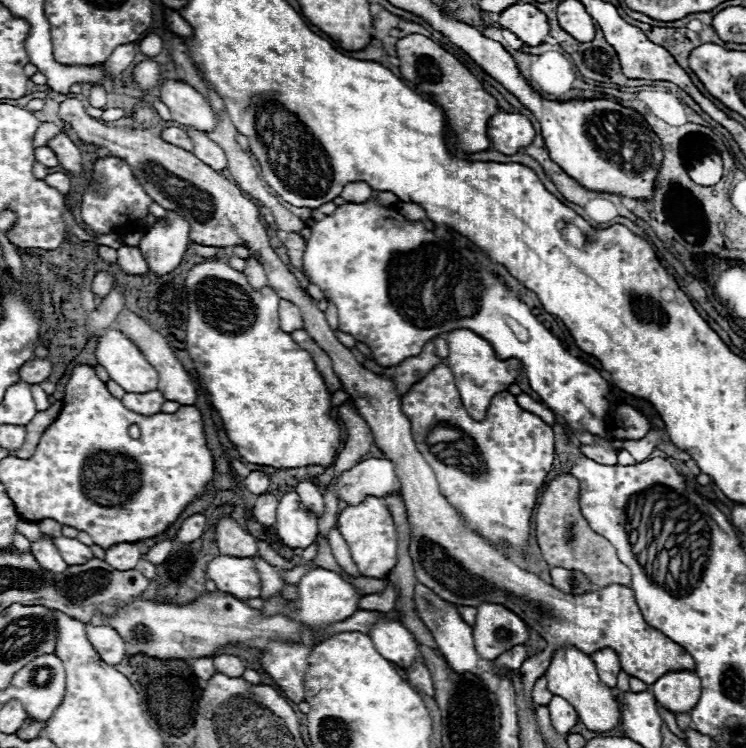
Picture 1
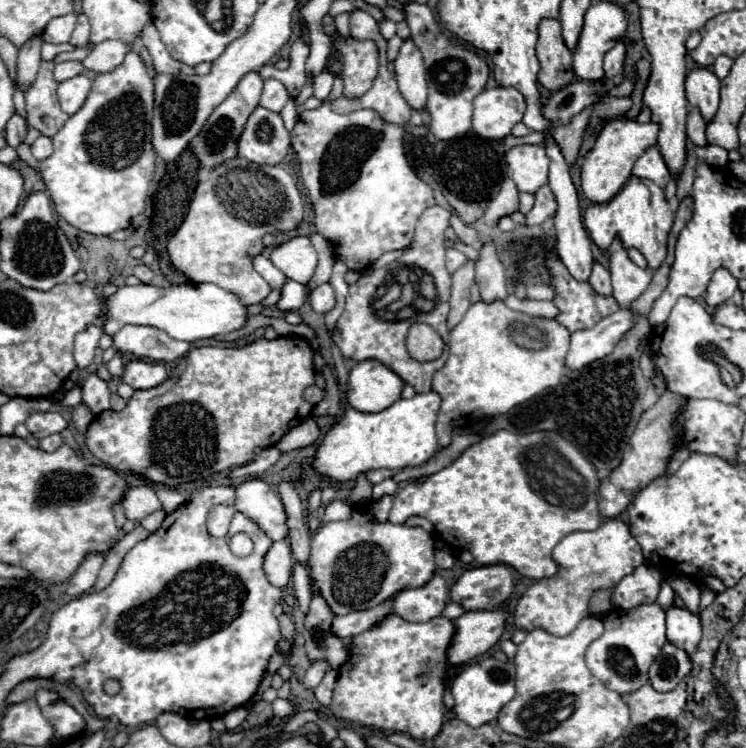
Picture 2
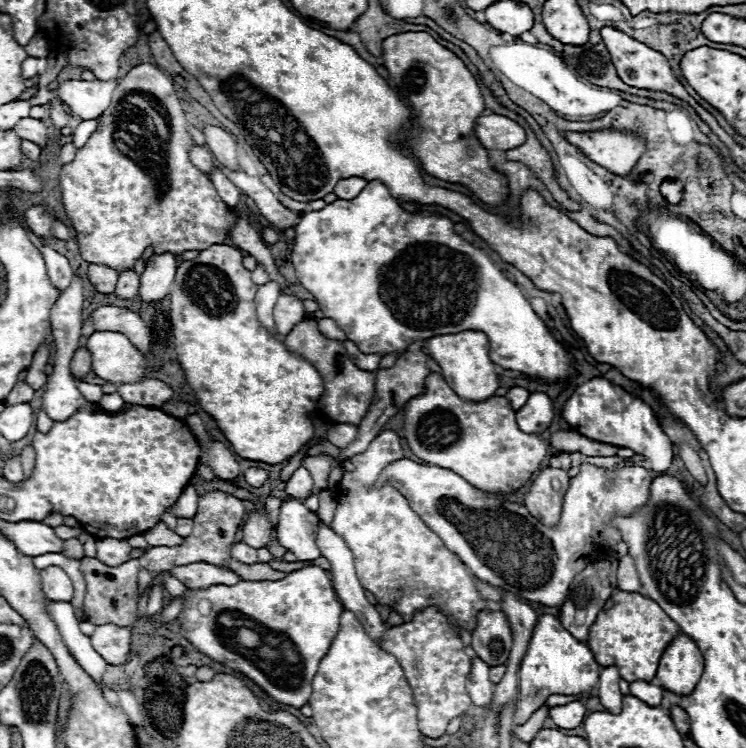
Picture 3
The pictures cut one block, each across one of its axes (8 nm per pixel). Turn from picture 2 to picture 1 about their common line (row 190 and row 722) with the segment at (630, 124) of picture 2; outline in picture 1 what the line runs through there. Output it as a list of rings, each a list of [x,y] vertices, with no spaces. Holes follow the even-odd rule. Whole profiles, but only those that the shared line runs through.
[[[562,646],[554,650],[554,656],[550,660],[550,666],[546,670],[548,690],[556,696],[566,698],[578,712],[580,720],[594,732],[608,732],[618,726],[620,722],[620,706],[608,686],[604,686],[598,678],[596,664],[588,654],[578,650],[576,646]]]

